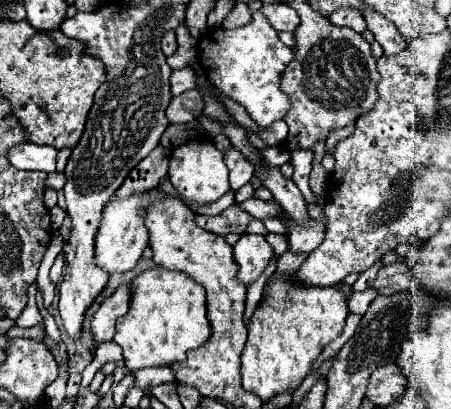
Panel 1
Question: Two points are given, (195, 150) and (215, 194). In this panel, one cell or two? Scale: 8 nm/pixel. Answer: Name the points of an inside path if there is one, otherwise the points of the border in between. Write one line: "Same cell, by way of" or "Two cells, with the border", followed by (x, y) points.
Same cell, by way of (196, 177), (205, 182), (207, 190)

